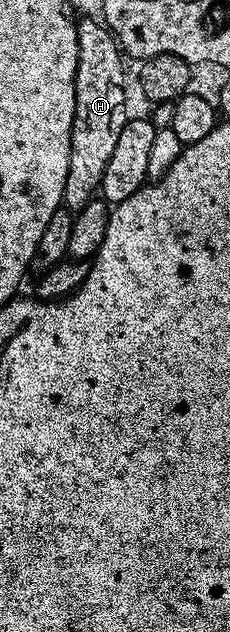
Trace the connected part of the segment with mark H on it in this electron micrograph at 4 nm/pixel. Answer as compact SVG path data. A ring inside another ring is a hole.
M81 17L76 20L77 24L77 44L79 53L77 54L77 72L75 73L75 117L73 118L73 128L71 129L71 149L69 150L69 164L67 165L67 181L63 189L63 203L68 210L76 213L83 209L100 192L103 181L103 169L107 169L107 161L111 161L111 153L115 150L115 145L119 142L119 133L123 133L123 125L127 122L125 115L125 63L122 52L119 50L117 40L114 39L108 27L100 18Z

